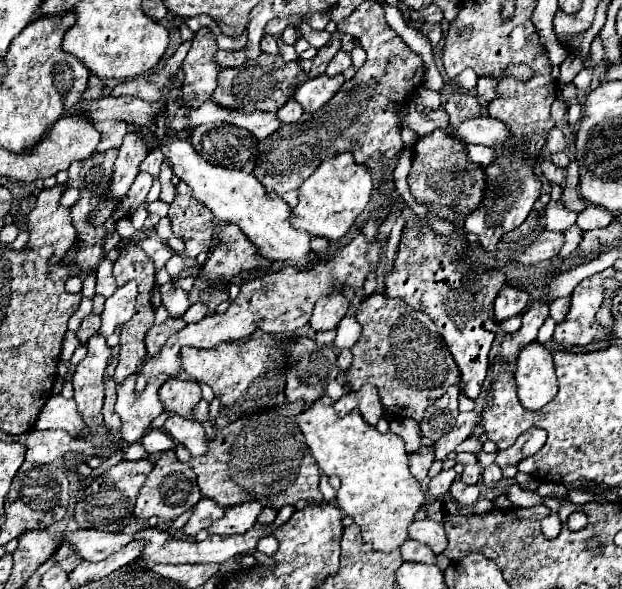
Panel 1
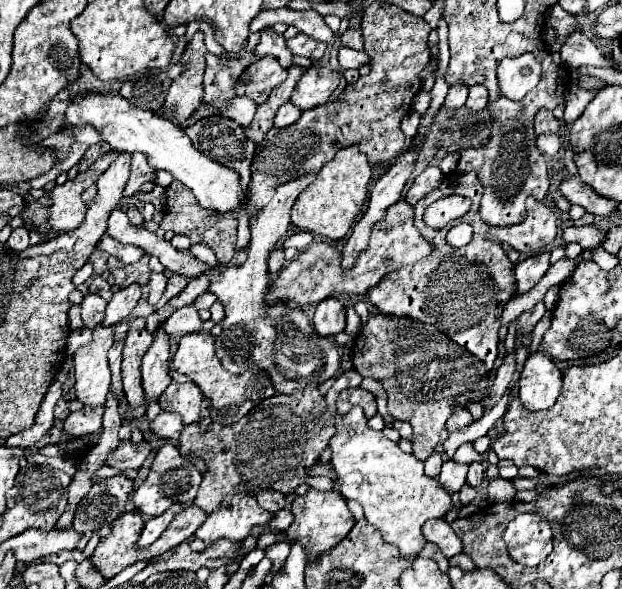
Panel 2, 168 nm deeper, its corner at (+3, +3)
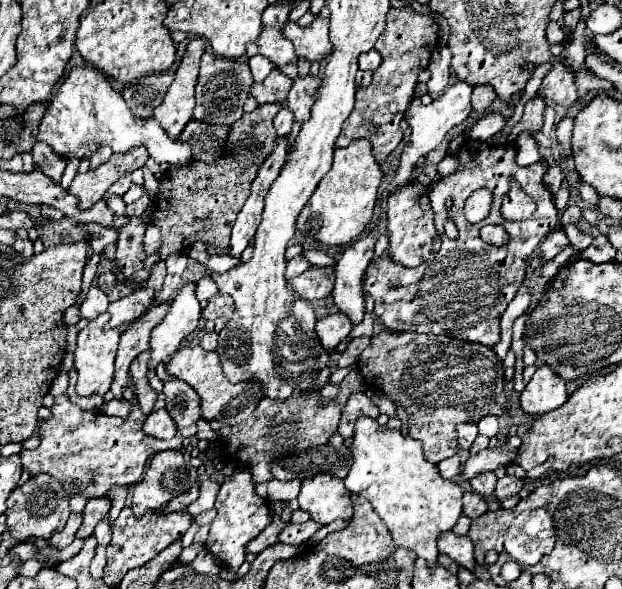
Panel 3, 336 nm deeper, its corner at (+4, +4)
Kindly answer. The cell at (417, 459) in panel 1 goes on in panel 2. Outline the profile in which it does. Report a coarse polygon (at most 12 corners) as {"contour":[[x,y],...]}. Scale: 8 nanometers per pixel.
{"contour":[[432,453],[424,461],[424,473],[436,477],[440,473],[442,457]]}

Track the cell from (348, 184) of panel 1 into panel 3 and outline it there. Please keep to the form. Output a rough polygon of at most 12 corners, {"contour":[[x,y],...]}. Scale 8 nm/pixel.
{"contour":[[369,140],[335,148],[297,218],[327,246],[373,218],[383,170]]}

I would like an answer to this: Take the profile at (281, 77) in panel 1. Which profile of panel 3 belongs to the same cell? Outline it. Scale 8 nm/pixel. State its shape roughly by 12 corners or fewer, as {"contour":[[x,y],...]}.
{"contour":[[279,68],[251,86],[259,104],[285,102],[291,84]]}

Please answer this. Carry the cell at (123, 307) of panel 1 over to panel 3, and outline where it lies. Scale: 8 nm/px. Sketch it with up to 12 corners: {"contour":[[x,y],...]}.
{"contour":[[153,288],[109,304],[109,328],[137,320],[151,308]]}

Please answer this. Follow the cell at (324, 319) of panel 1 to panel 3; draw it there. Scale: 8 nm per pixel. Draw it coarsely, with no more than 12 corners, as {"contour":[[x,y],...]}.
{"contour":[[337,312],[317,322],[317,336],[333,352],[353,328]]}

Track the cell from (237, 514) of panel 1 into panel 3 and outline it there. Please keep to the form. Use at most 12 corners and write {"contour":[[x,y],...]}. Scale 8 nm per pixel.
{"contour":[[247,468],[217,494],[205,548],[233,572],[273,520]]}

